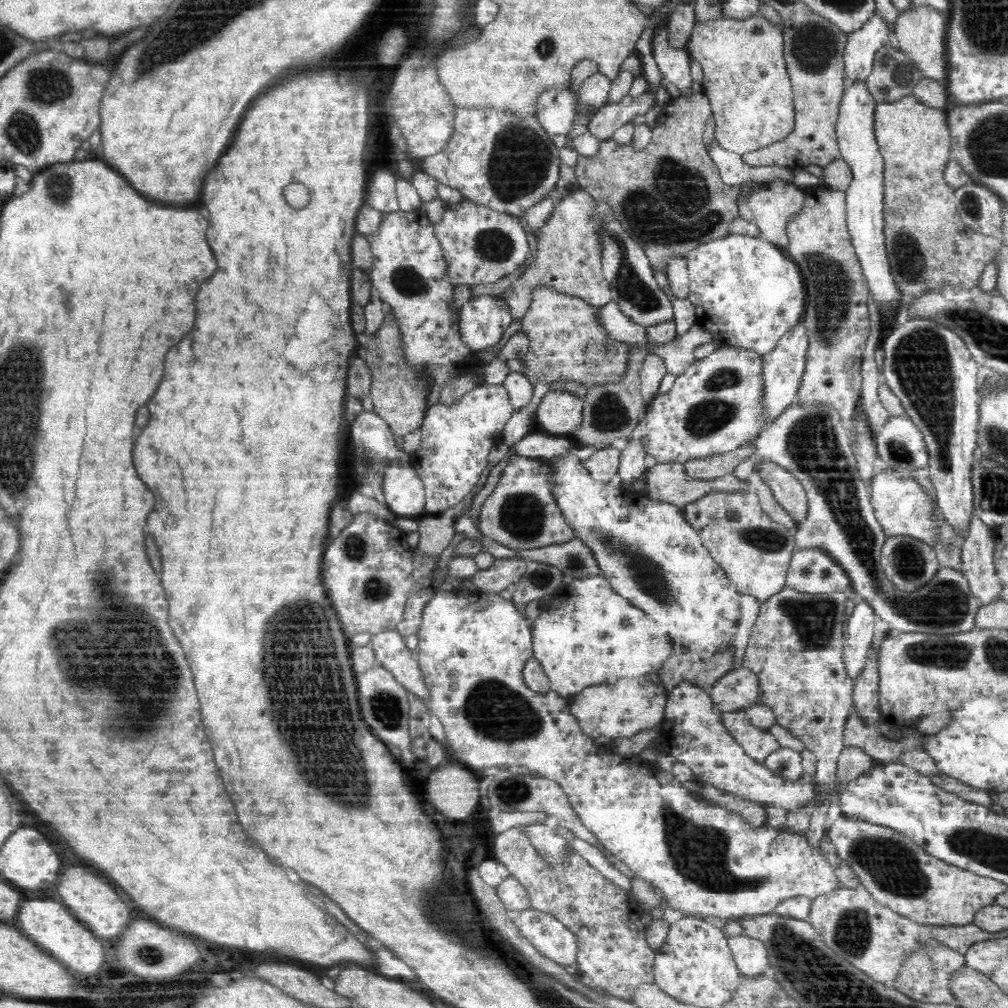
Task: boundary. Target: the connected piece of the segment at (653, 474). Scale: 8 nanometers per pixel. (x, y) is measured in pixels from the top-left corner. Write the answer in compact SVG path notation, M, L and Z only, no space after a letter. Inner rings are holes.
M678 462L650 463L645 475L647 476L646 485L645 490L642 491L645 497L672 503L681 509L682 506L686 506L690 504L690 502L703 498L712 492L738 493L750 490L748 488L748 482L741 482L738 478L734 477L733 472L712 480L692 479L688 476L688 473L686 473L684 465Z

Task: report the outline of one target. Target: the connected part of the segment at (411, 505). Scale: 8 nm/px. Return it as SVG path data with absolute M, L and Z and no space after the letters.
M396 462L382 468L385 504L398 516L416 518L425 513L425 486L410 462Z

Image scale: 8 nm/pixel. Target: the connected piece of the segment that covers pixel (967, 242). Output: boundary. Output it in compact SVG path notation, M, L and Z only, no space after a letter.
M912 94L898 102L882 102L874 110L875 137L884 159L884 236L887 259L892 276L903 294L910 302L928 290L953 286L962 290L977 287L984 268L1004 248L997 236L984 236L971 232L959 218L953 203L954 189L946 182L944 166L948 165L952 149L950 130L948 130L947 111L930 108Z

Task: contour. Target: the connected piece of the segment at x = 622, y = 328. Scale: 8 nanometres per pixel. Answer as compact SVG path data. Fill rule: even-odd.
M610 301L596 309L599 310L600 322L603 322L604 329L607 330L610 337L636 346L646 346L646 340L648 340L646 328L636 325L627 316L624 316L615 302Z

